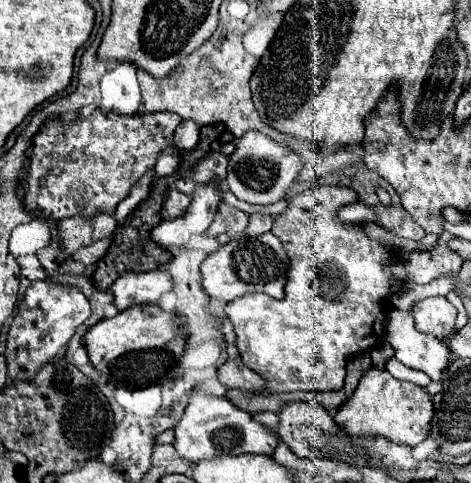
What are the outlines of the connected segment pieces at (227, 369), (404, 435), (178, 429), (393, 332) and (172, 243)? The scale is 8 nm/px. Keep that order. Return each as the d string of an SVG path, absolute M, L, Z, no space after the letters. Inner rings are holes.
M228 358L218 368L218 378L226 388L238 388L238 390L246 390L246 392L258 392L260 388L264 388L264 380L256 372L246 368L240 358L236 358L236 360Z
M372 368L364 374L352 398L340 406L334 420L336 424L340 424L340 430L348 436L356 438L382 436L388 442L414 448L428 436L432 416L434 416L434 406L424 388L396 380L386 370Z
M192 394L182 420L174 426L174 434L176 452L184 456L184 460L188 460L190 464L198 464L200 460L210 460L214 456L272 456L276 448L274 434L262 424L254 422L248 412L232 406L224 396L216 398L208 394Z
M392 310L386 316L386 340L394 348L394 356L408 368L426 372L432 380L440 380L452 360L442 340L422 334L414 328L410 312Z
M202 184L196 188L196 198L184 216L160 222L152 232L152 240L162 248L184 248L194 236L202 236L214 220L220 194L216 184Z

